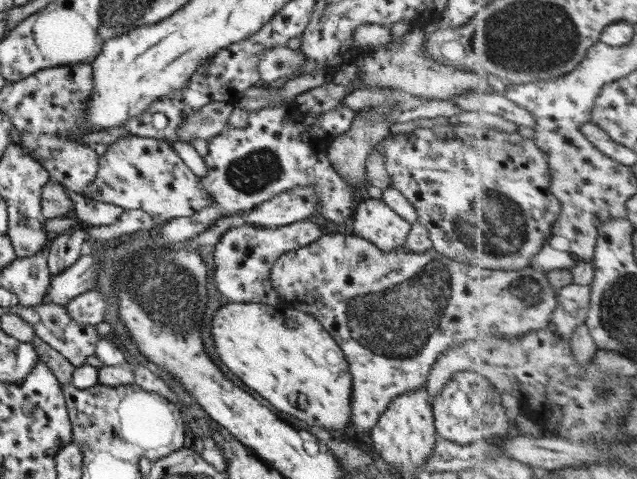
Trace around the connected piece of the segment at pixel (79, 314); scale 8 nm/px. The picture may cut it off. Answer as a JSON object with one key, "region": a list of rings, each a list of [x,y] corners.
{"region":[[[91,289],[69,299],[64,308],[71,320],[81,325],[95,326],[102,322],[107,306],[108,302],[106,302],[104,296]]]}

